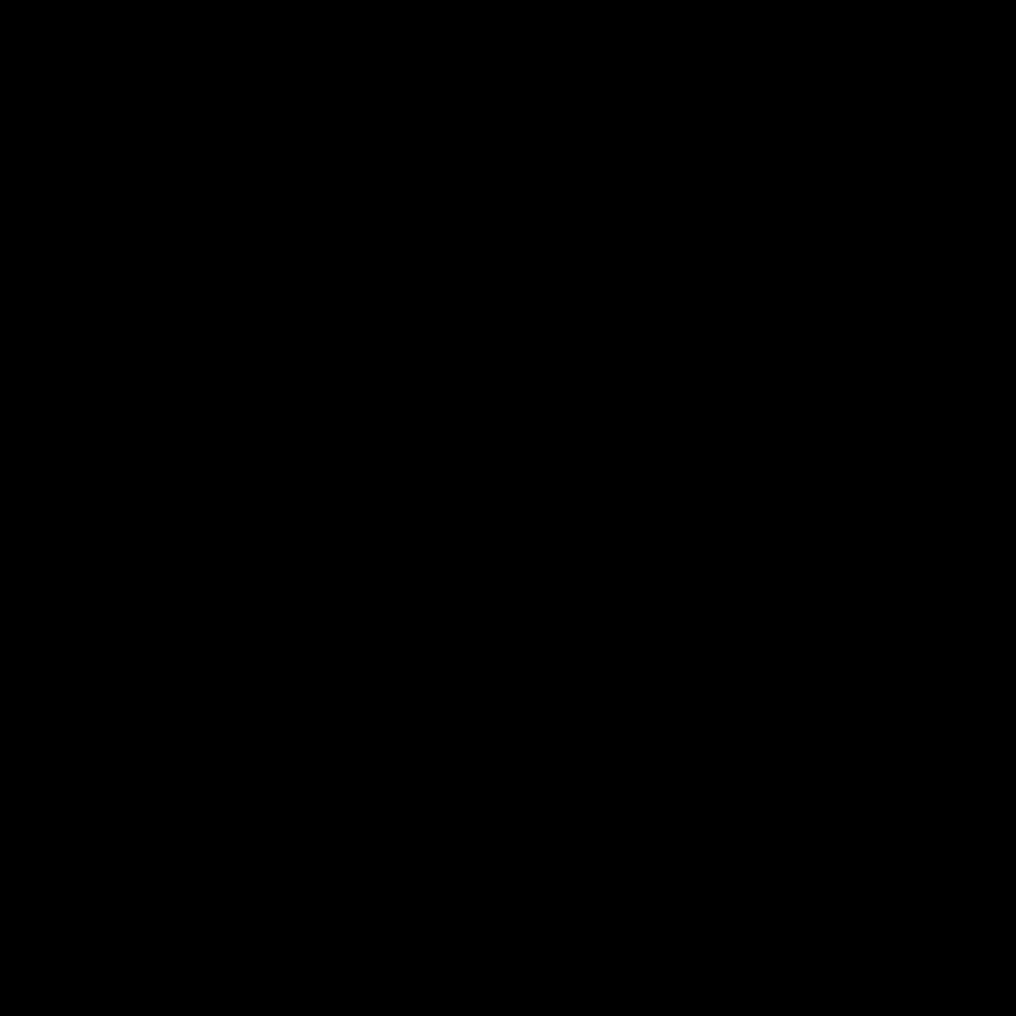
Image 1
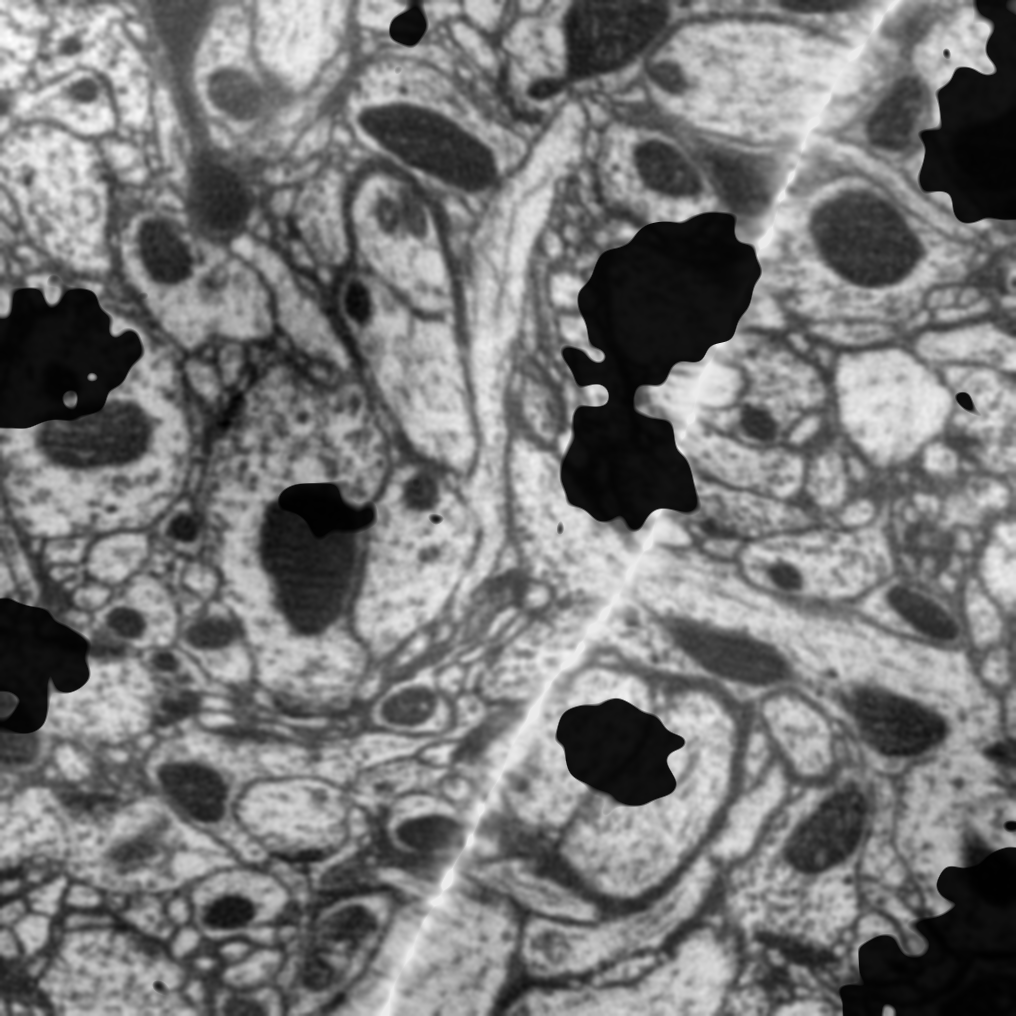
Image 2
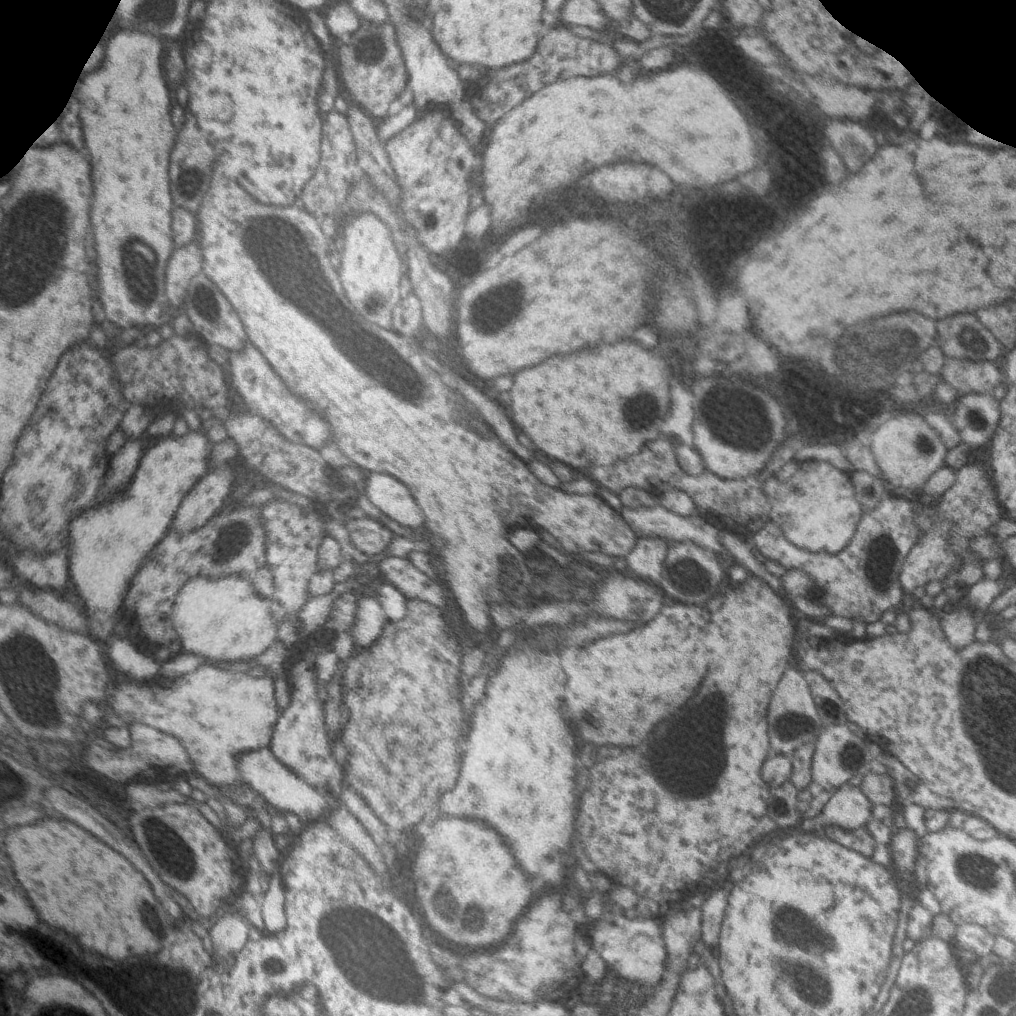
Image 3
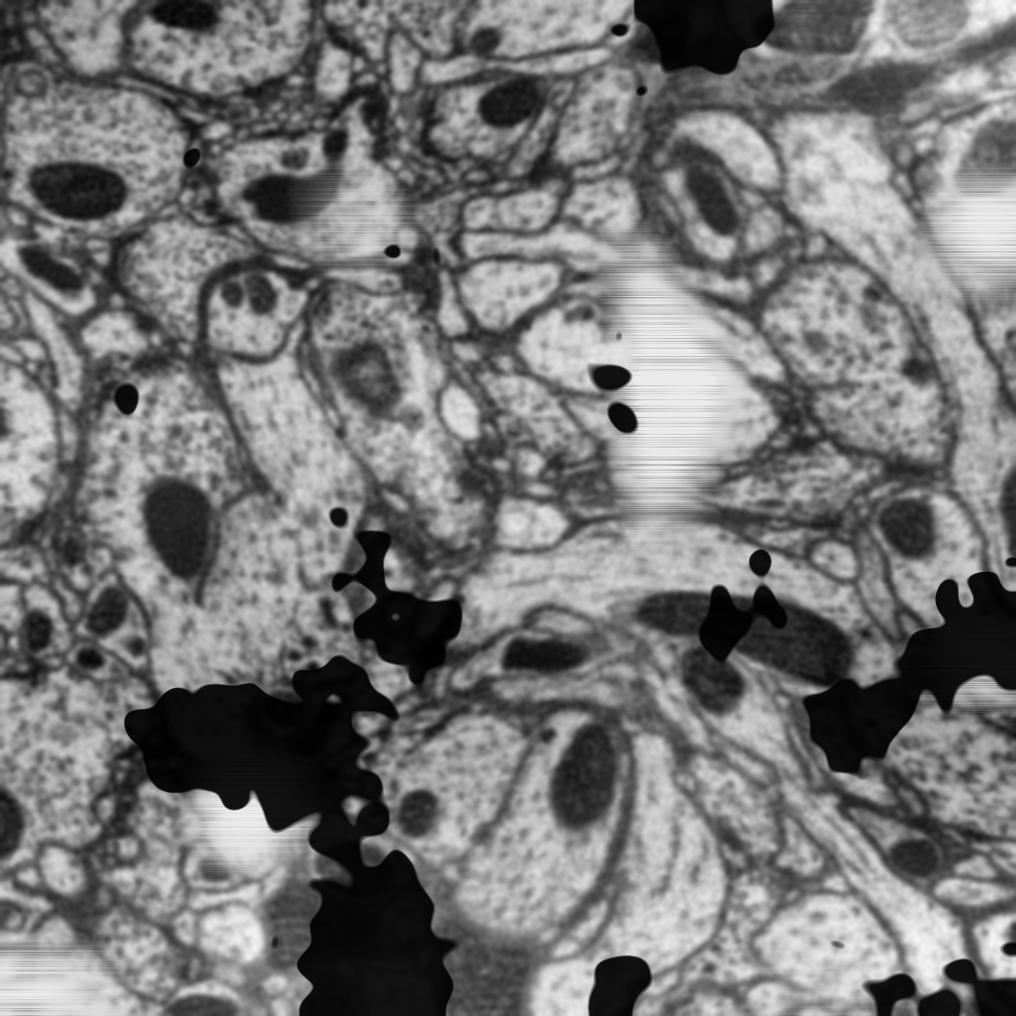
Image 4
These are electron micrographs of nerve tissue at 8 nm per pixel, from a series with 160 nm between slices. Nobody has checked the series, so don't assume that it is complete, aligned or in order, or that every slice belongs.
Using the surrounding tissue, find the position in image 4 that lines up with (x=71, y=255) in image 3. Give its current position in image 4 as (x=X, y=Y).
(x=991, y=504)

